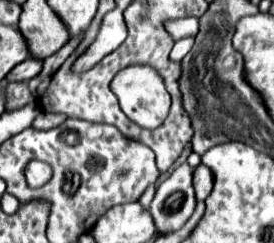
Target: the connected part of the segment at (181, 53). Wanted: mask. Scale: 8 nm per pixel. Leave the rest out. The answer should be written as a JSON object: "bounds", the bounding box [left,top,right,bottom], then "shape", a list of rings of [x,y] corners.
{"bounds":[169,37,193,61],"shape":[[[185,37],[185,39],[179,39],[177,43],[175,43],[175,47],[171,49],[171,55],[169,55],[169,59],[171,61],[181,61],[187,53],[189,53],[189,49],[193,47],[193,37]]]}

